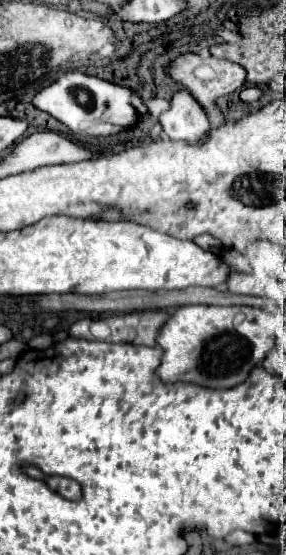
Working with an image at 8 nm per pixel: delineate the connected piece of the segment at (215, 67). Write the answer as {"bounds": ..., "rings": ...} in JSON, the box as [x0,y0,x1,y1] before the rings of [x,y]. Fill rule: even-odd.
{"bounds":[167,53,247,121],"rings":[[[183,53],[177,59],[173,59],[169,63],[169,67],[167,67],[167,75],[175,83],[189,89],[191,95],[203,105],[207,115],[211,119],[215,119],[215,121],[219,121],[219,111],[215,107],[215,99],[227,95],[227,91],[235,91],[235,89],[243,87],[245,81],[247,81],[247,73],[245,73],[245,69],[241,65],[237,65],[233,61],[227,61],[227,59],[217,59],[213,55],[203,57],[203,55],[197,55],[197,53]]]}

